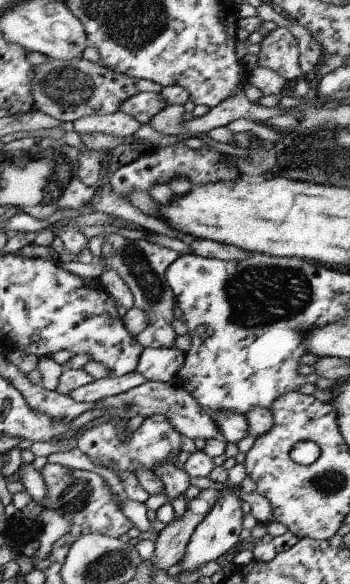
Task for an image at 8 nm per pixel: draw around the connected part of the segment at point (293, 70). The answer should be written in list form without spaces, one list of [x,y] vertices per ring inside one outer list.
[[[277,27],[259,43],[256,64],[268,68],[284,78],[285,81],[303,75],[298,63],[297,41],[293,35],[283,27]]]

